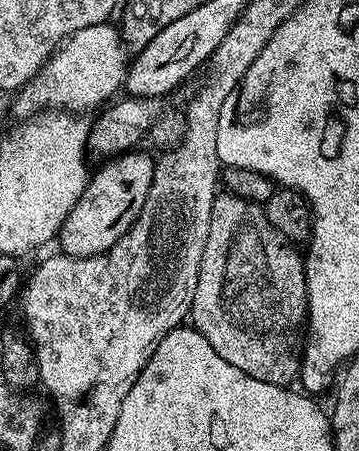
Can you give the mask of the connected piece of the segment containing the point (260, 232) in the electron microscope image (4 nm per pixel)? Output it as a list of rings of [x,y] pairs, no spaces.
[[[219,194],[214,201],[208,241],[204,245],[204,257],[200,257],[200,273],[189,314],[192,326],[228,365],[236,365],[236,369],[248,373],[248,377],[256,377],[256,381],[268,381],[268,385],[281,387],[290,387],[293,379],[295,382],[299,378],[304,336],[308,331],[306,264],[303,256],[293,250],[297,251],[272,229],[263,204],[234,194]]]

